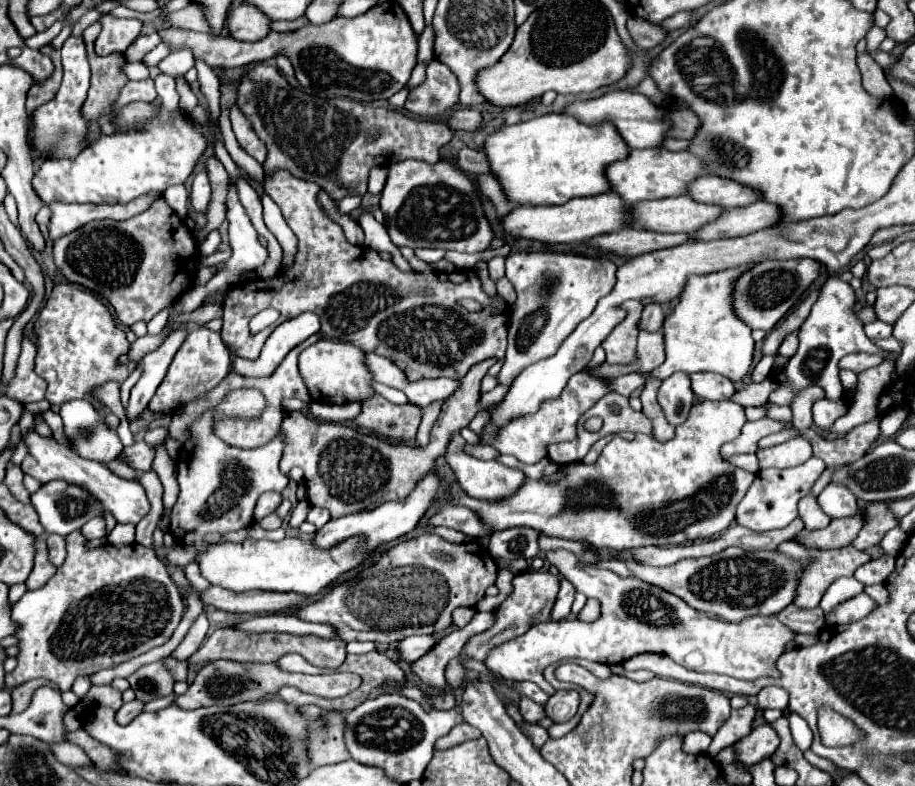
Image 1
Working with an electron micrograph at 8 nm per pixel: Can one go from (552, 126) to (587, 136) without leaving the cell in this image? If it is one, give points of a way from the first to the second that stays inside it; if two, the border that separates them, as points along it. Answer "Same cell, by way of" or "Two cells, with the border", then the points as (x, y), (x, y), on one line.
Same cell, by way of (568, 134)

